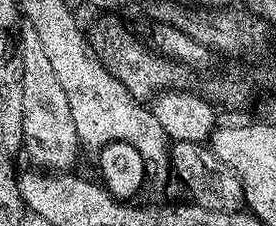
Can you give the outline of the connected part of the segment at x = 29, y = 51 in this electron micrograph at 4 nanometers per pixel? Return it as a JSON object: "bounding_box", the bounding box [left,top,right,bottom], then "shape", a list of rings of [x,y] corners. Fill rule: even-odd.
{"bounding_box":[17,24,81,172],"shape":[[[23,24],[17,30],[17,53],[19,71],[21,72],[21,108],[23,109],[23,150],[32,158],[36,167],[47,172],[67,172],[72,169],[75,157],[81,154],[77,128],[73,128],[73,115],[69,112],[69,99],[61,88],[61,83],[49,65],[45,56],[45,48],[41,48],[41,40],[37,32],[29,24]]]}

